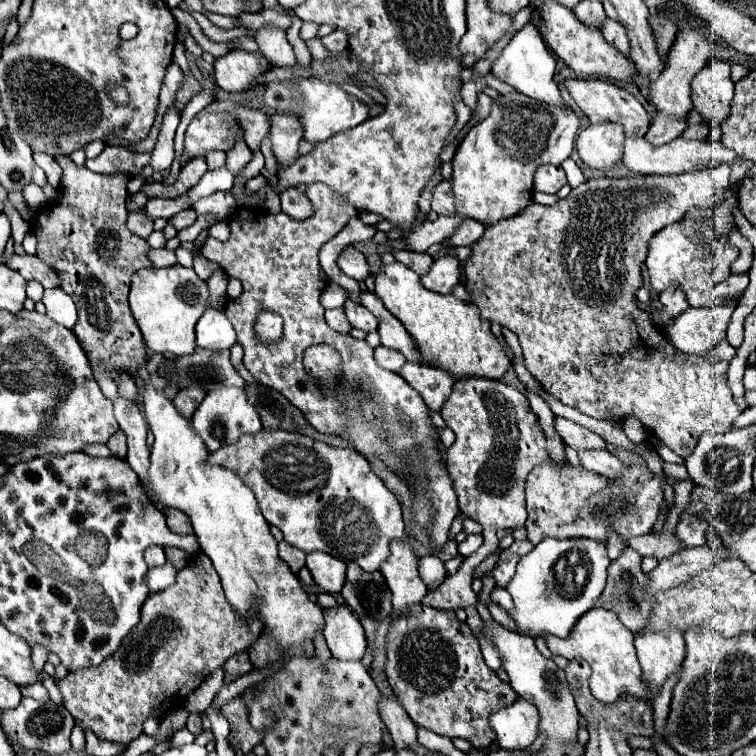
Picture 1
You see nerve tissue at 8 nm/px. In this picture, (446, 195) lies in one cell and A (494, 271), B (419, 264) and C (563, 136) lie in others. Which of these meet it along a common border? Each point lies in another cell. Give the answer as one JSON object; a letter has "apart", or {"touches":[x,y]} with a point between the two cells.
{"A":"apart","B":"apart","C":{"touches":[454,196]}}

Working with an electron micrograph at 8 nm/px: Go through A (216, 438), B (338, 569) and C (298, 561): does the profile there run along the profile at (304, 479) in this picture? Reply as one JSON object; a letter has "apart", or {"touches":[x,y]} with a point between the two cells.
{"A":{"touches":[236,440]},"B":{"touches":[327,553]},"C":{"touches":[294,545]}}

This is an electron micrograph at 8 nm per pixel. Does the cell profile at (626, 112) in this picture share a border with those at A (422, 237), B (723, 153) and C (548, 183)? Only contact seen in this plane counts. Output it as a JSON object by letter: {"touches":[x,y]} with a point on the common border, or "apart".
{"A":"apart","B":{"touches":[635,135]},"C":"apart"}

